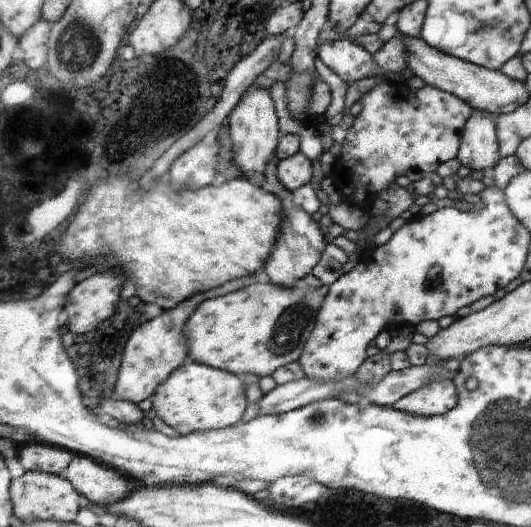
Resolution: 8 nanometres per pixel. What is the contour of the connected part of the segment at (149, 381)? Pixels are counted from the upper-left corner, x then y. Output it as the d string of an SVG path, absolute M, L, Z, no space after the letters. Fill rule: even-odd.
M187 299L185 303L177 305L171 311L161 311L159 317L149 319L145 325L139 325L127 345L125 345L125 357L123 357L123 367L119 373L119 383L115 389L115 399L119 401L131 401L135 405L139 405L145 399L153 399L155 393L159 391L161 385L165 385L171 375L181 369L189 359L191 359L191 345L189 345L189 319L193 317L193 313L201 307L199 305L189 305L191 299Z

